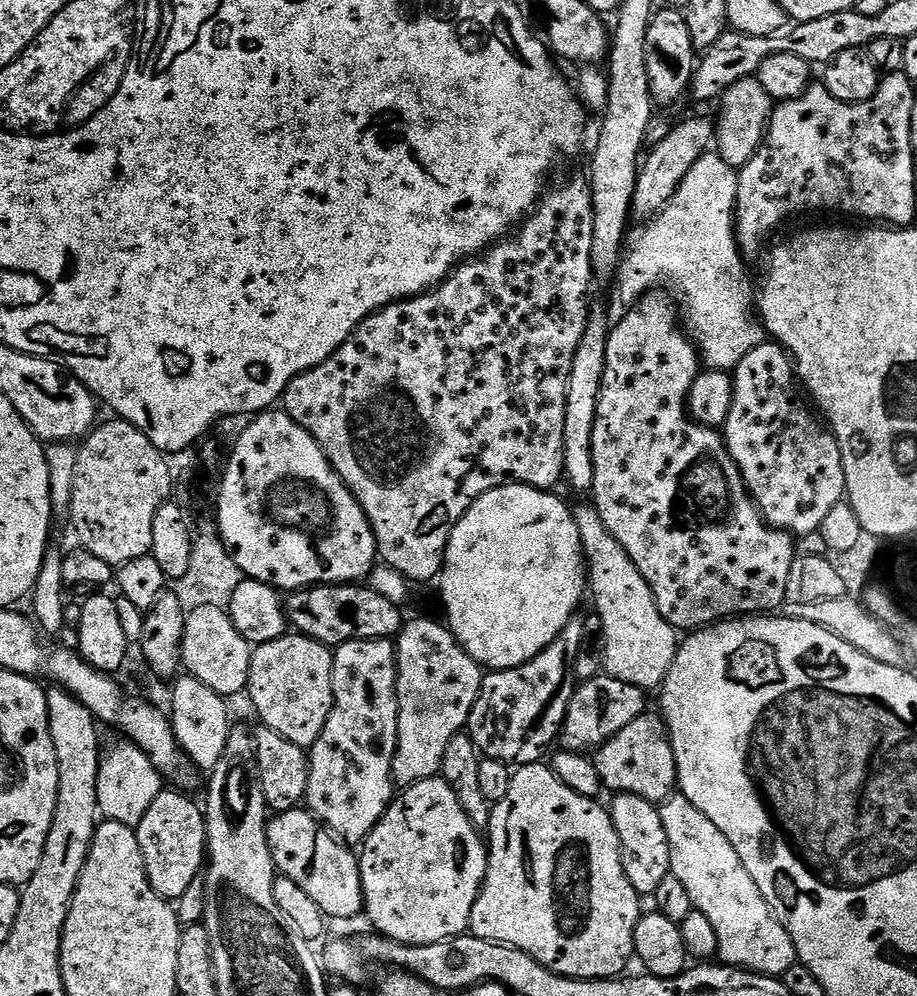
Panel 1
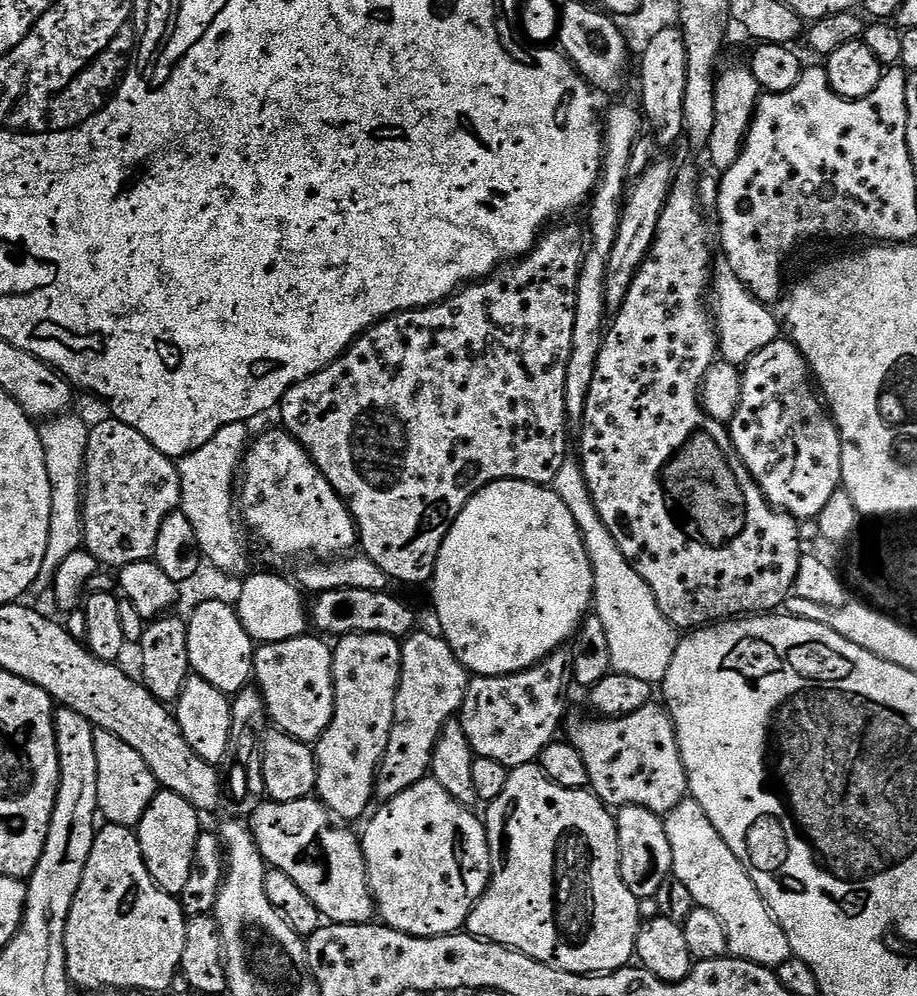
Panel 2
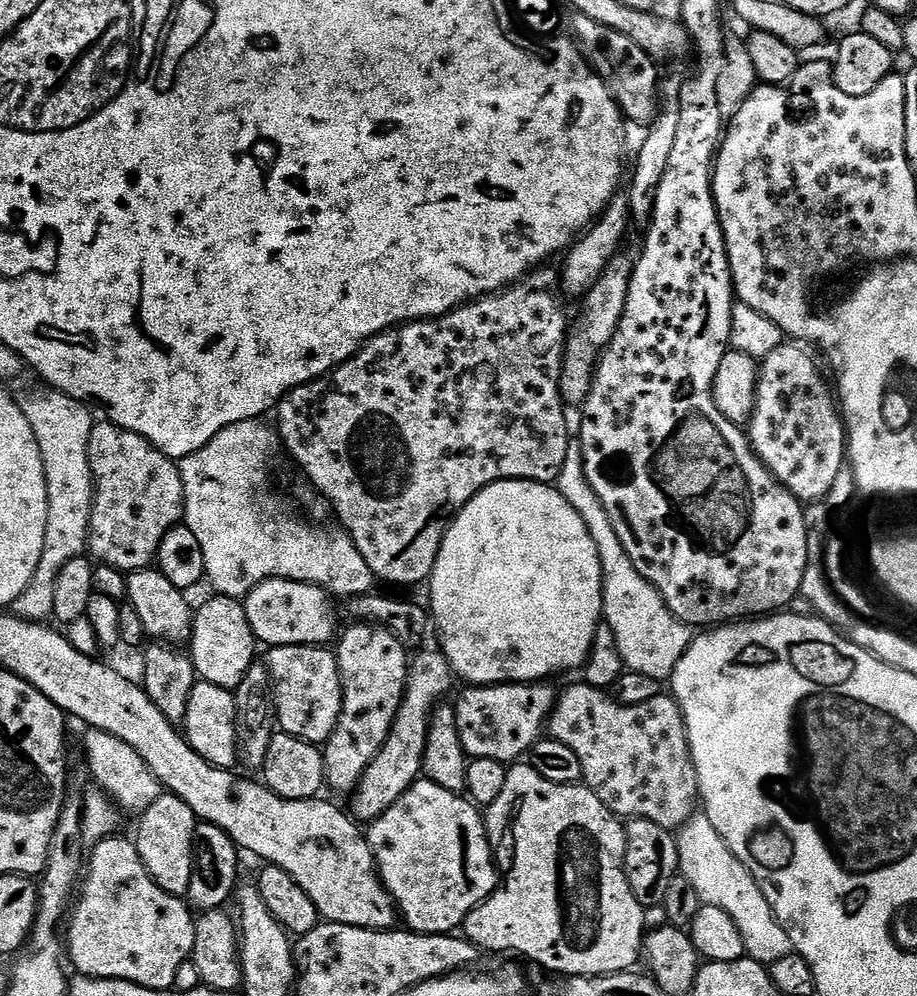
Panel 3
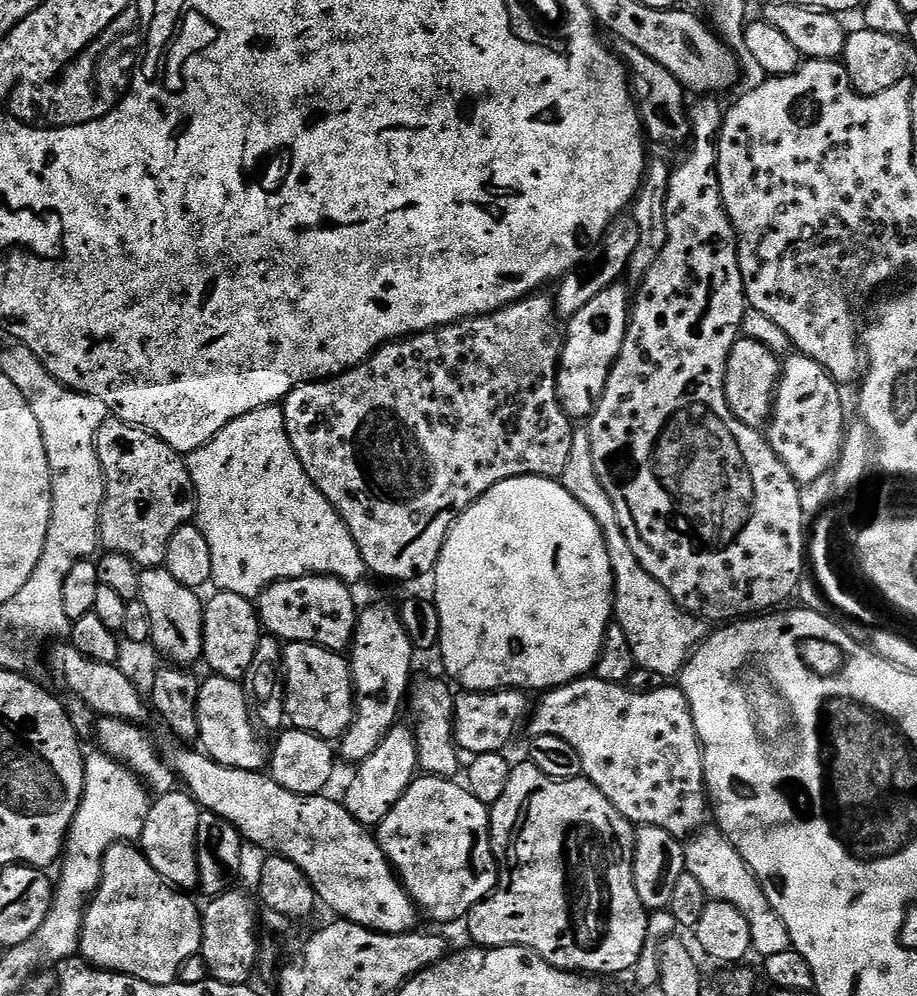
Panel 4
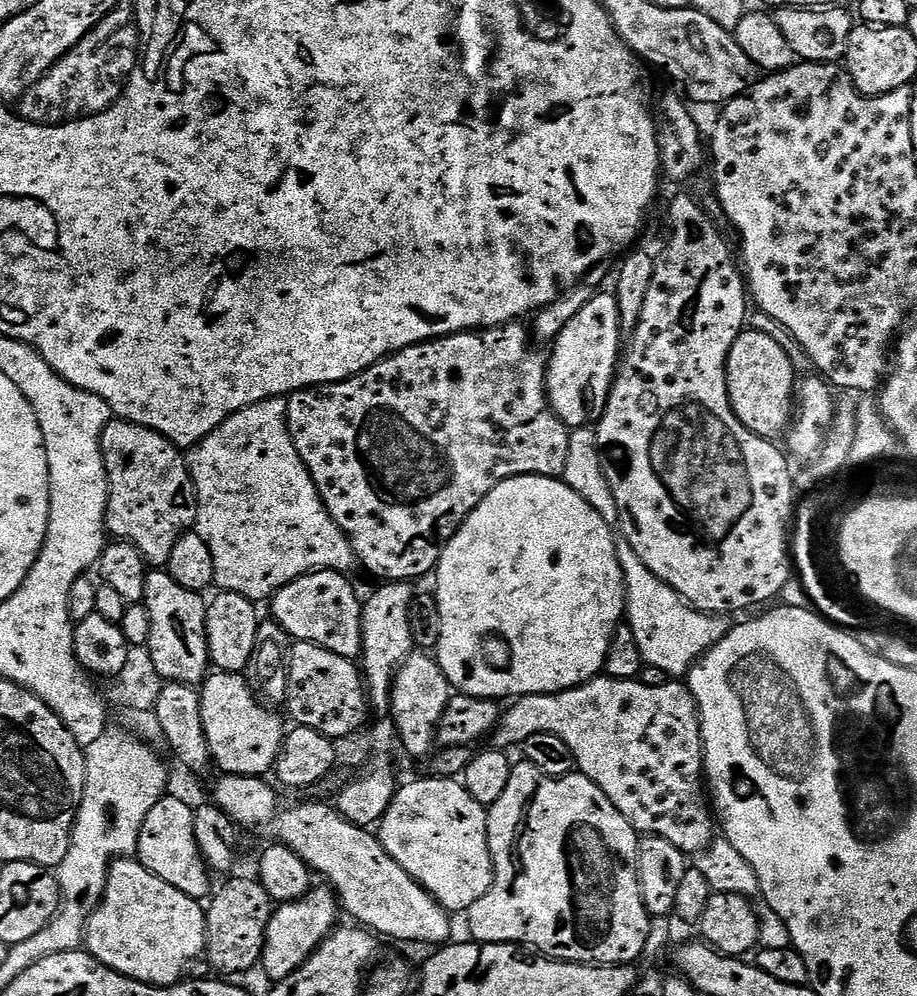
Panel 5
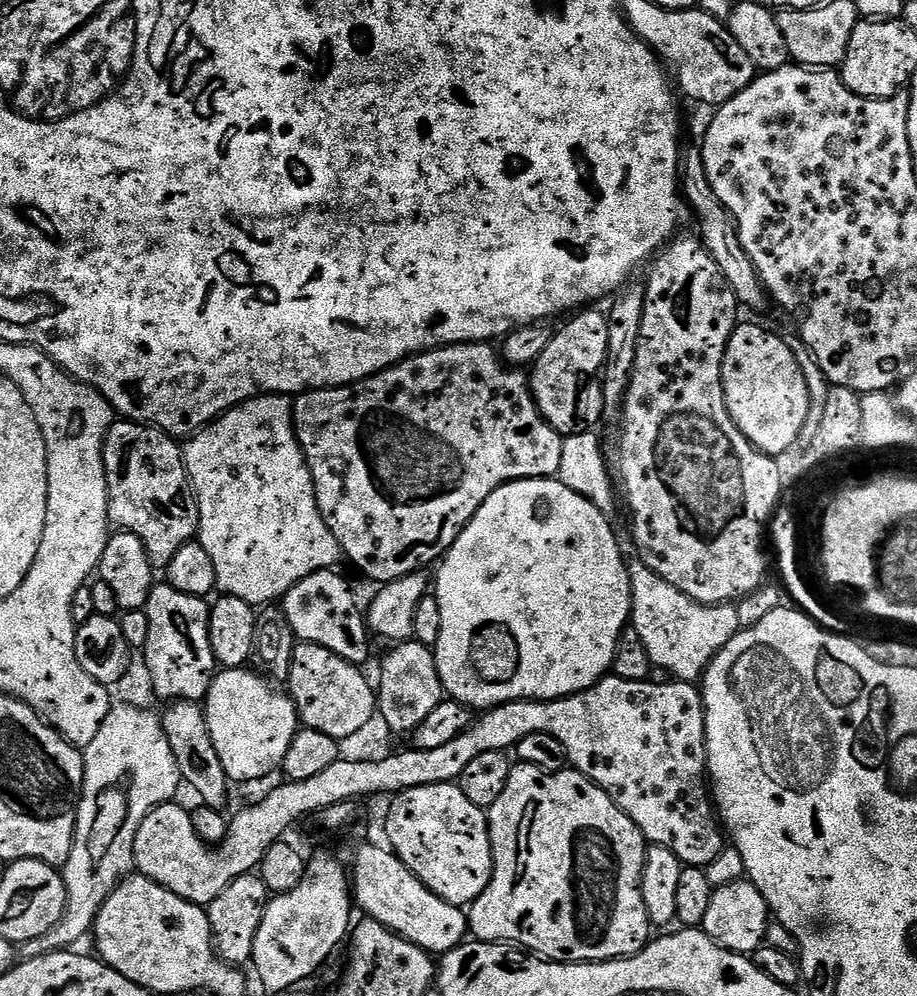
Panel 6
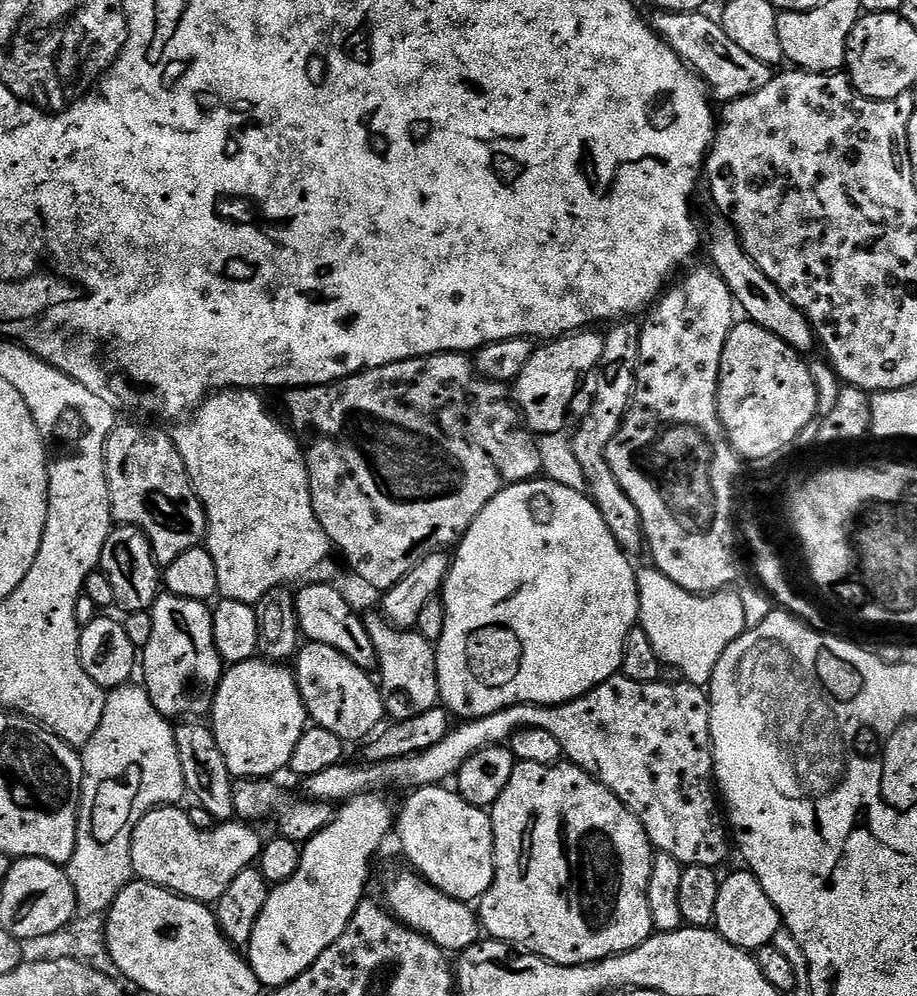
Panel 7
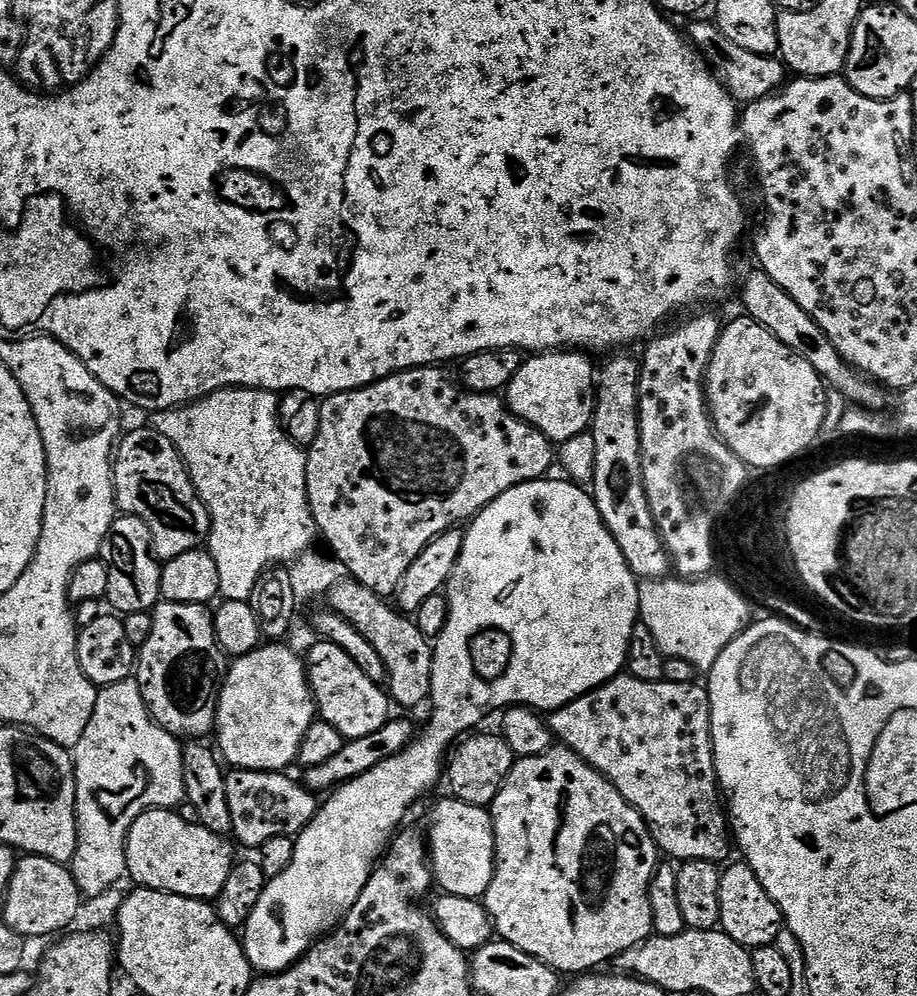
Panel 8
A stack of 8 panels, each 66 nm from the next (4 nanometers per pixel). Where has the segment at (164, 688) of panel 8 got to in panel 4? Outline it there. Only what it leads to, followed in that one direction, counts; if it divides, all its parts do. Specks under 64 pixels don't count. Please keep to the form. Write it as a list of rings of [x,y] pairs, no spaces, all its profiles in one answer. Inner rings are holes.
[[[161,566],[159,568],[145,568],[140,573],[140,595],[138,599],[142,606],[146,606],[146,614],[150,614],[152,623],[152,644],[156,651],[165,661],[176,666],[192,666],[195,660],[199,661],[204,654],[204,606],[205,601],[199,600],[197,589],[182,586],[182,582],[174,579],[174,574],[170,574],[168,569]]]

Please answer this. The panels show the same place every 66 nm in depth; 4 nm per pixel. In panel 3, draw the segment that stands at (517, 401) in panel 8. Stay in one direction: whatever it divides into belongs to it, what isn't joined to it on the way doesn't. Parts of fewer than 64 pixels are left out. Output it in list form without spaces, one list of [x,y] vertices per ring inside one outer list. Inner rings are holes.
[[[618,254],[609,262],[608,268],[587,295],[586,302],[590,308],[585,312],[580,324],[573,327],[568,337],[564,366],[560,377],[561,396],[569,407],[581,407],[588,399],[599,358],[609,342],[613,340],[622,314],[625,312],[626,298],[629,296],[632,272],[635,268],[636,260],[633,257]]]

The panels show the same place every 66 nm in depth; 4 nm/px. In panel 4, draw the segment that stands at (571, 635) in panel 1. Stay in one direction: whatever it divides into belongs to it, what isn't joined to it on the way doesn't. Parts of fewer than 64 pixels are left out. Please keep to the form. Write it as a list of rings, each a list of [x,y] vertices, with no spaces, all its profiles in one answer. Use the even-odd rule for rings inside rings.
[[[502,688],[495,692],[461,691],[456,696],[452,733],[461,753],[477,756],[491,752],[504,752],[516,731],[525,727],[530,716],[529,693],[514,688]]]

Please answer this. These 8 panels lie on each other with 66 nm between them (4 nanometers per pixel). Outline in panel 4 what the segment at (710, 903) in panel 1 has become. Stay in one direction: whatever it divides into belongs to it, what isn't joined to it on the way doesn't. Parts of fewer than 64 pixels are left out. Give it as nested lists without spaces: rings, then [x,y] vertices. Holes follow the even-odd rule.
[[[708,826],[687,841],[684,849],[684,867],[687,872],[698,878],[699,885],[709,900],[730,902],[742,912],[749,927],[752,928],[752,946],[757,957],[782,954],[782,950],[792,947],[792,939],[778,914],[770,906],[758,878],[746,866],[742,854],[724,837],[719,828]]]

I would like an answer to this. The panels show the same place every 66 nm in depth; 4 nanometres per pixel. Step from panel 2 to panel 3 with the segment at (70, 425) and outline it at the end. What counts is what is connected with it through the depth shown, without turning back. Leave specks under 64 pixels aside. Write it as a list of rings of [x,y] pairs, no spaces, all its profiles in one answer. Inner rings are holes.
[[[44,391],[48,392],[36,392],[22,404],[42,454],[48,495],[46,542],[42,546],[42,558],[38,562],[38,570],[34,570],[34,578],[14,605],[15,615],[33,622],[47,621],[53,615],[55,583],[62,568],[71,559],[85,555],[92,530],[92,501],[96,499],[88,453],[94,423],[92,412],[87,408],[89,405],[83,399],[67,396],[64,392]]]

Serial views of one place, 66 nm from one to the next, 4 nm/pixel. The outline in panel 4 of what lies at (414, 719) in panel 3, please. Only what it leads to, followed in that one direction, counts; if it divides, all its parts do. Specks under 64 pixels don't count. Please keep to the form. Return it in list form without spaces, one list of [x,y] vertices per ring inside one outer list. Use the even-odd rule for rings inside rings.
[[[398,722],[382,738],[378,750],[370,754],[370,758],[359,761],[360,773],[348,784],[348,789],[342,795],[344,809],[349,812],[359,824],[378,826],[390,814],[390,810],[402,798],[402,794],[418,776],[416,763],[416,734],[407,723]]]

